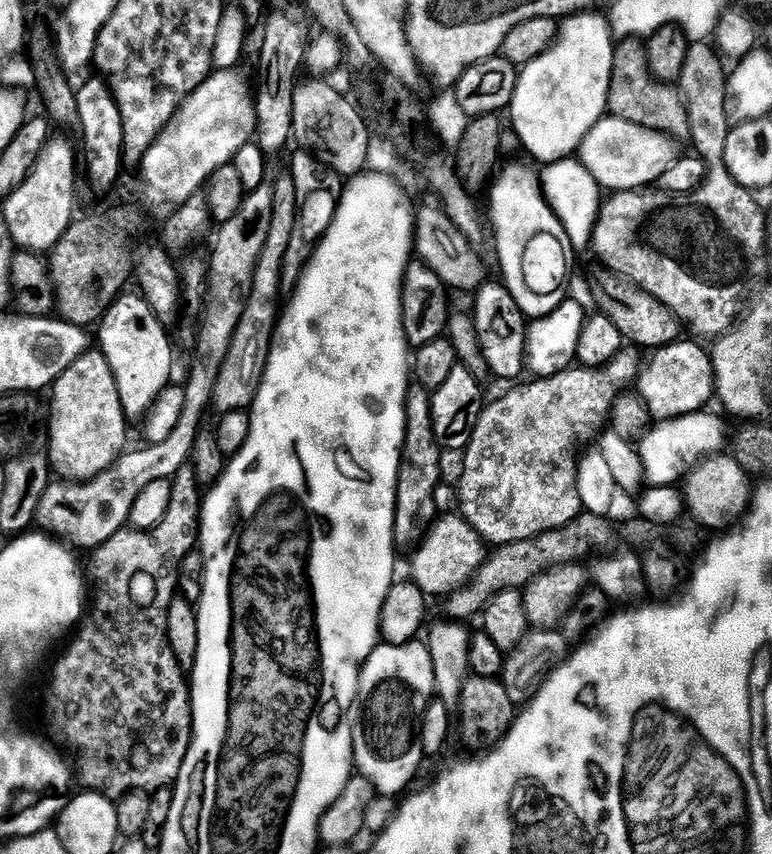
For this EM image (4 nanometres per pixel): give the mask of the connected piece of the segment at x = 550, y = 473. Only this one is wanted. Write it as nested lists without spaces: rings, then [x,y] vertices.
[[[625,346],[603,368],[571,366],[553,376],[533,379],[533,384],[521,383],[516,386],[521,388],[506,393],[493,404],[491,401],[481,411],[468,447],[462,452],[464,473],[460,476],[459,511],[485,542],[492,546],[517,544],[566,526],[575,516],[580,515],[582,507],[576,485],[576,448],[587,449],[592,444],[591,440],[595,441],[605,431],[604,423],[616,399],[640,379],[640,356],[641,349]]]

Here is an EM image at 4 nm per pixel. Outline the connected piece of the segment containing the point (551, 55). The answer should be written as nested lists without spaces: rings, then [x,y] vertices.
[[[577,14],[569,16],[559,25],[558,39],[548,51],[544,52],[536,60],[530,61],[528,64],[523,65],[522,71],[519,73],[519,80],[517,82],[516,92],[513,95],[510,105],[510,113],[512,112],[512,125],[511,131],[515,133],[519,147],[525,148],[530,155],[536,160],[541,160],[541,165],[547,166],[555,164],[560,160],[567,160],[579,149],[586,138],[587,132],[595,126],[598,121],[603,119],[608,112],[608,91],[612,85],[612,67],[614,66],[614,54],[616,53],[614,47],[614,38],[611,34],[609,23],[600,17],[600,14]]]

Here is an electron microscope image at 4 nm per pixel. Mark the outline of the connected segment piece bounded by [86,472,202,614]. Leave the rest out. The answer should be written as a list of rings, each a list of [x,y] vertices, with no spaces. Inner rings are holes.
[[[176,473],[172,485],[172,501],[168,508],[176,508],[176,516],[166,514],[166,518],[156,528],[148,530],[121,530],[111,536],[105,544],[95,549],[92,564],[96,569],[92,572],[92,603],[86,614],[124,614],[126,604],[130,600],[130,590],[138,586],[148,572],[156,576],[156,580],[178,580],[180,563],[187,558],[198,544],[198,525],[202,520],[202,492],[196,480],[184,480],[184,475]]]

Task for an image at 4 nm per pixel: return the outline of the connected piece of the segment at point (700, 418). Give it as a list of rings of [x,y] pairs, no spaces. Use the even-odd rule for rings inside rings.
[[[701,410],[693,412],[690,416],[680,416],[677,420],[672,420],[672,428],[663,428],[657,423],[643,438],[640,455],[645,467],[650,468],[650,480],[653,480],[651,482],[653,485],[675,485],[697,464],[705,458],[715,457],[723,449],[720,447],[724,444],[724,424],[710,413],[711,411]]]

